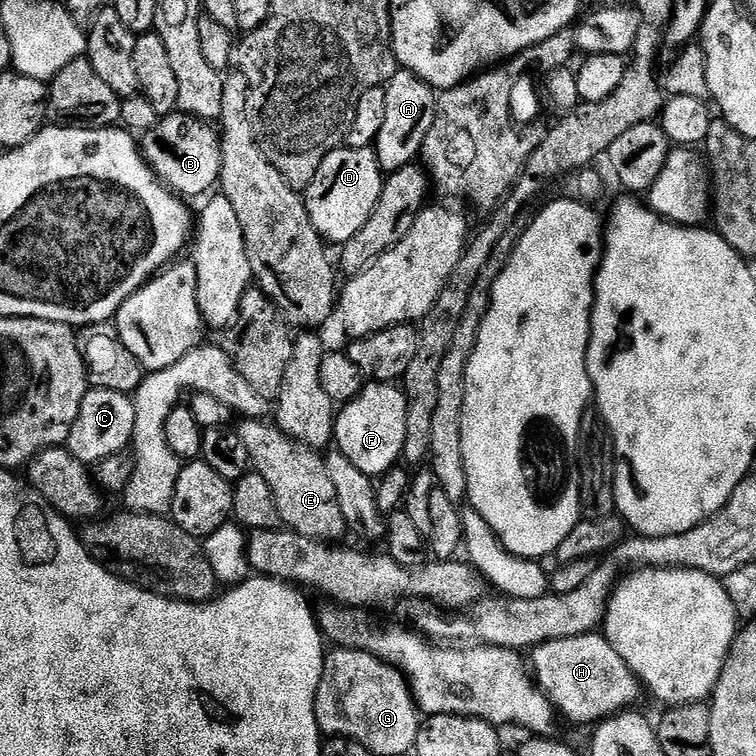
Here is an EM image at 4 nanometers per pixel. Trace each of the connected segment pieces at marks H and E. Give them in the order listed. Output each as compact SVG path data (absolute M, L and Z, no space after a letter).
M599 631L591 632L578 638L564 638L551 640L545 644L539 644L531 649L532 664L530 660L530 672L534 677L536 687L547 696L553 709L561 717L564 716L572 724L589 724L595 726L601 720L607 720L633 707L632 703L642 696L642 685L632 671L622 662L620 655L612 649L610 642Z
M244 418L239 422L238 431L242 446L246 446L251 471L258 473L266 486L270 486L270 494L274 494L274 506L278 506L281 525L306 538L325 542L339 541L336 539L346 532L346 525L342 510L338 510L334 486L330 486L330 478L326 475L323 455L289 440L285 432L271 423L263 424L263 419Z

